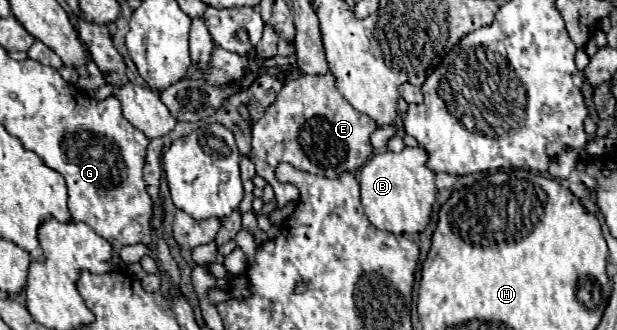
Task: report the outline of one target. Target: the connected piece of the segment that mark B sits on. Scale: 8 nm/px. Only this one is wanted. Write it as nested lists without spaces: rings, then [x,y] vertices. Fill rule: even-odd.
[[[404,147],[400,153],[376,153],[364,163],[358,175],[362,207],[374,227],[390,233],[416,235],[428,225],[436,199],[436,185],[434,173],[426,167],[426,161],[428,153],[422,147]]]

